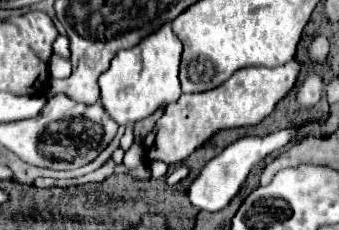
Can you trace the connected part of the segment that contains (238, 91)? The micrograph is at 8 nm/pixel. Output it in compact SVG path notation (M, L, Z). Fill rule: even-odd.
M291 59L279 67L249 67L239 69L223 85L203 91L181 95L175 103L169 103L163 117L157 121L155 129L145 137L143 147L149 161L161 159L167 165L185 161L197 147L211 139L221 129L247 127L261 123L275 105L293 89L299 75L299 61Z

